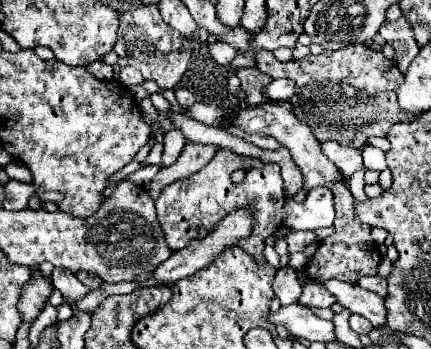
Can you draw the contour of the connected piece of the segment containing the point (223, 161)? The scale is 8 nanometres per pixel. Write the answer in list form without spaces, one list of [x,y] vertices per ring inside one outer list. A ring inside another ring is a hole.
[[[221,148],[203,170],[163,188],[161,196],[155,202],[157,220],[165,232],[165,240],[171,250],[181,250],[189,244],[189,240],[207,236],[207,232],[211,232],[219,224],[219,220],[227,216],[227,212],[233,212],[243,206],[249,206],[253,210],[255,226],[251,238],[245,240],[241,248],[257,262],[265,262],[265,238],[269,238],[281,226],[285,206],[283,178],[277,164],[263,164],[257,158],[237,156],[235,152]],[[235,170],[245,170],[245,180],[241,184],[231,182],[231,174]]]

